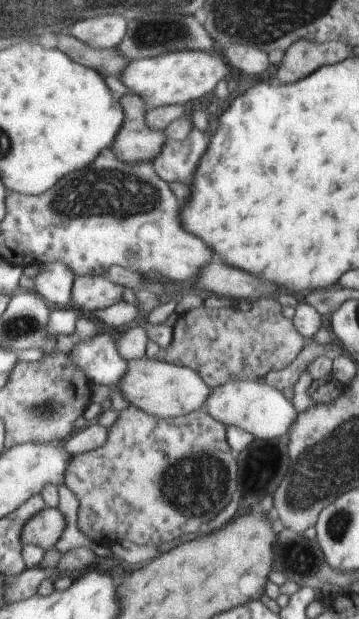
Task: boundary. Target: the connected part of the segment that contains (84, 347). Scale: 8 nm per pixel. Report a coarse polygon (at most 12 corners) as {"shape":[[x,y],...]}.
{"shape":[[110,333],[76,346],[74,362],[92,385],[120,384],[128,360]]}

